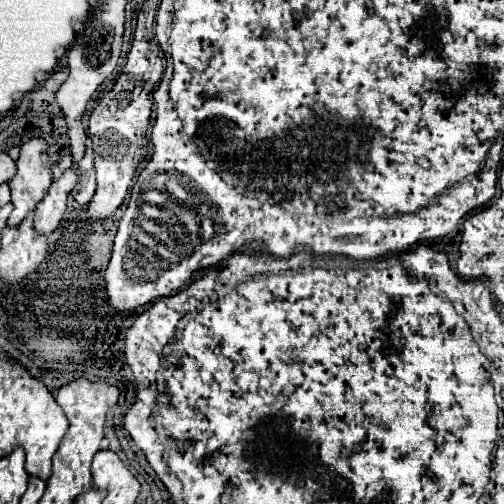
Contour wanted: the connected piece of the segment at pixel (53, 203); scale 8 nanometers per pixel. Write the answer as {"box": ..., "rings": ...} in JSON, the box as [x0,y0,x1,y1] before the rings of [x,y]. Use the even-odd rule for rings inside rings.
{"box":[34,170,78,236],"rings":[[[66,170],[56,182],[52,182],[50,190],[46,192],[44,200],[38,204],[38,208],[34,212],[34,230],[36,230],[36,234],[48,236],[58,228],[58,224],[62,222],[64,212],[66,212],[68,194],[74,190],[76,180],[78,180],[76,172]]]}

